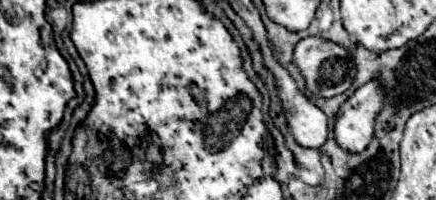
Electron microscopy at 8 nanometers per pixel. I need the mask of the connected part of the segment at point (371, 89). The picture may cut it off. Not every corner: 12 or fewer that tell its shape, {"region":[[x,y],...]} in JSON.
{"region":[[370,80],[340,106],[336,144],[350,154],[372,140],[382,90]]}

